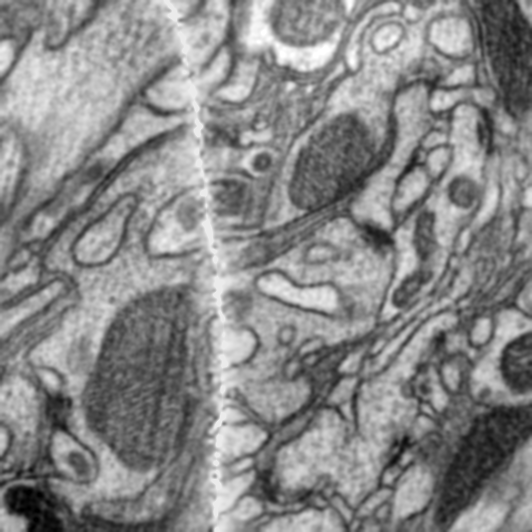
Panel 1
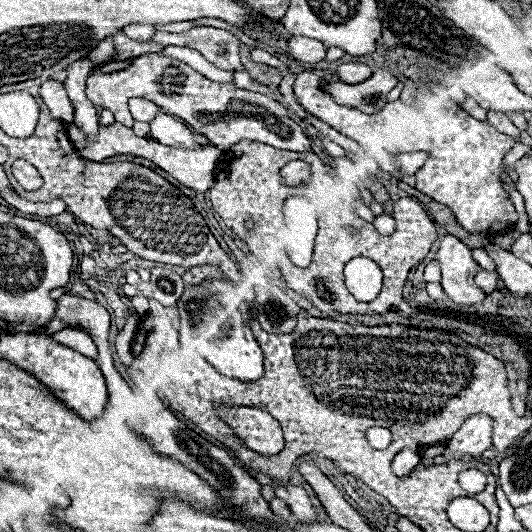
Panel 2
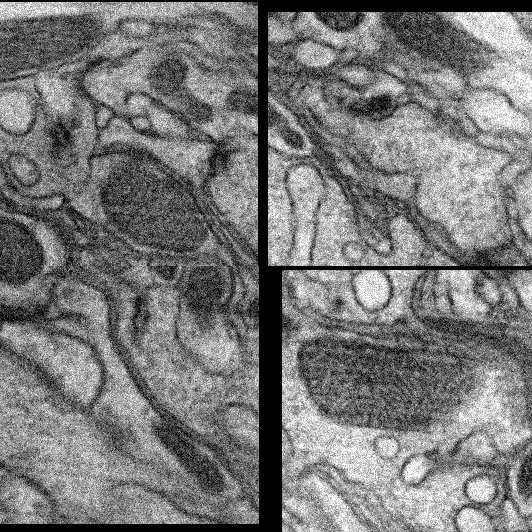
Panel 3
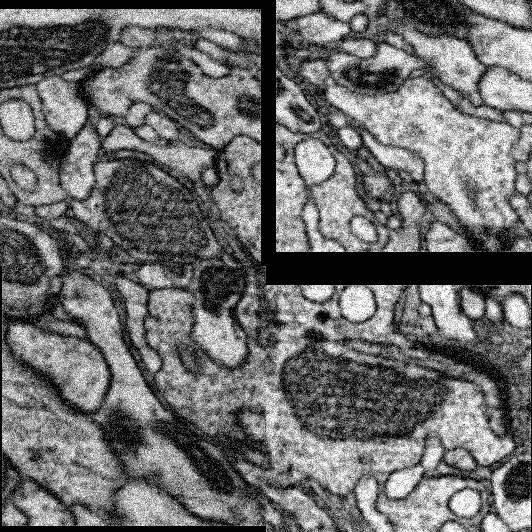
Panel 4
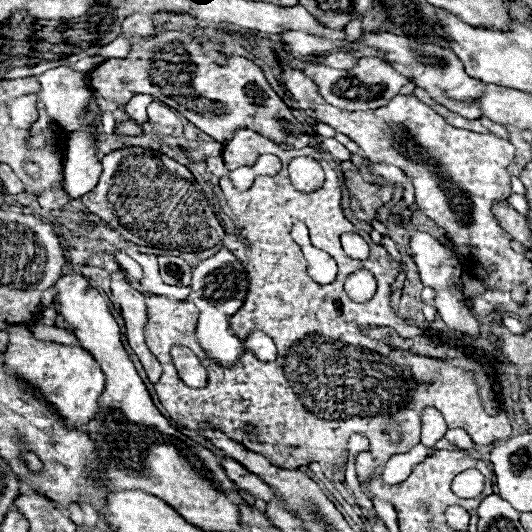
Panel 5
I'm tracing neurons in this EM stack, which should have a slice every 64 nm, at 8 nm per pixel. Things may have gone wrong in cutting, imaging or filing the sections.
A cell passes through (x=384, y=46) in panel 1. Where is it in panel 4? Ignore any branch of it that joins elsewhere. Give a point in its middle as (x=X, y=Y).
(x=24, y=177)

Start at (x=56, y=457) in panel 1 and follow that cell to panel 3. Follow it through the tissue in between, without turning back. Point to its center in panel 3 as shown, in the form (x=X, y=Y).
(x=481, y=445)

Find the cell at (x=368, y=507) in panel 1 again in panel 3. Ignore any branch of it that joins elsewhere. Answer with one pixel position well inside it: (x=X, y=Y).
(x=486, y=140)

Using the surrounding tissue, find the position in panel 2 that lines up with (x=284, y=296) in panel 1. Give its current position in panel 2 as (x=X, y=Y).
(x=308, y=233)

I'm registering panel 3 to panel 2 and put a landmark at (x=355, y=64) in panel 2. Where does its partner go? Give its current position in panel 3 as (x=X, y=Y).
(x=364, y=70)

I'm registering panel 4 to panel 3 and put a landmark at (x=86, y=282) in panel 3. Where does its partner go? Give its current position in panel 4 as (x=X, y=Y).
(x=96, y=283)

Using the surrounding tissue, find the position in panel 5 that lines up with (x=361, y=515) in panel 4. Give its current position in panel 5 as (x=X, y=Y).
(x=362, y=497)

